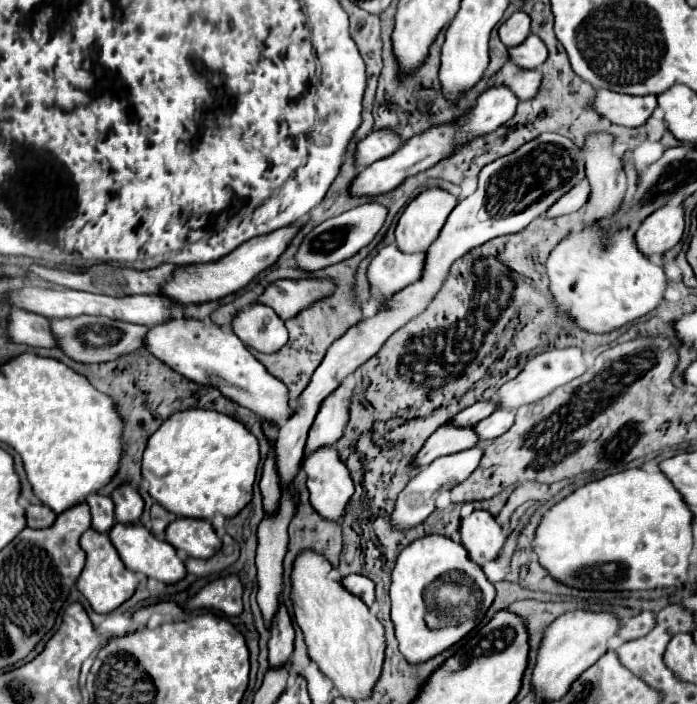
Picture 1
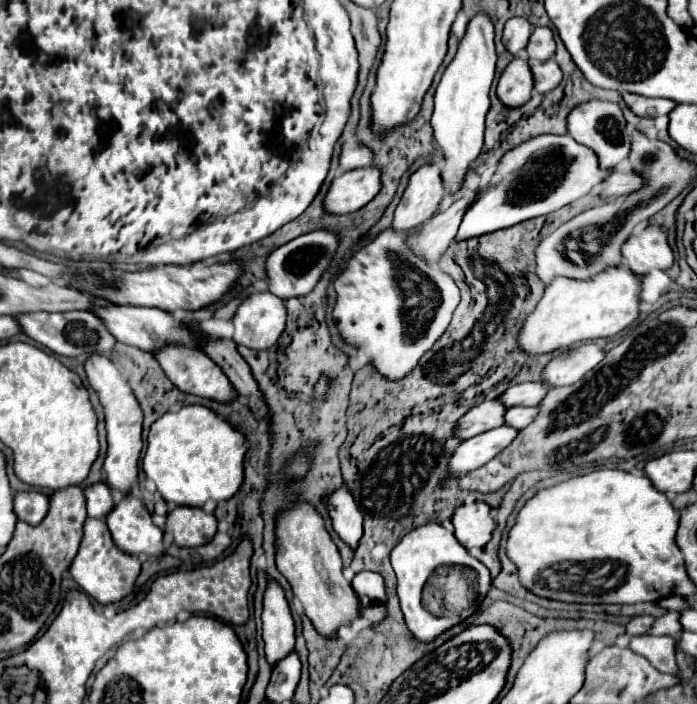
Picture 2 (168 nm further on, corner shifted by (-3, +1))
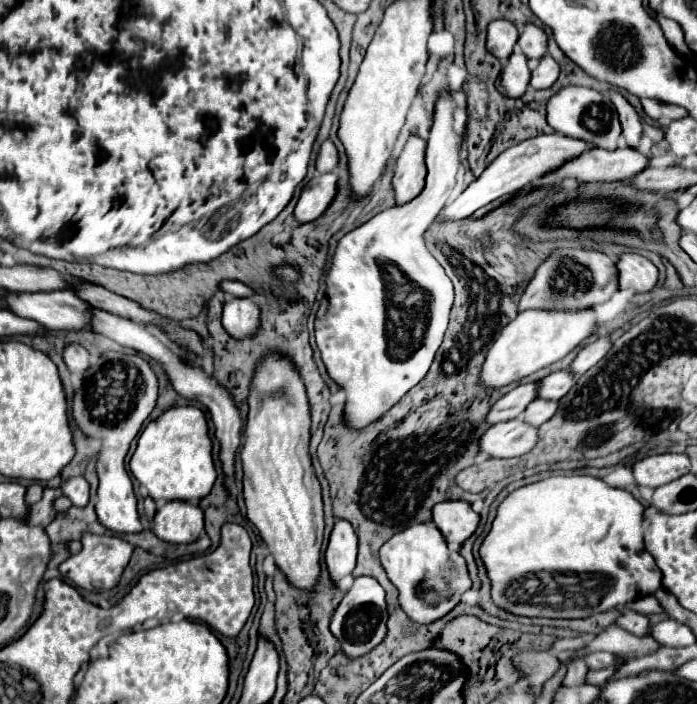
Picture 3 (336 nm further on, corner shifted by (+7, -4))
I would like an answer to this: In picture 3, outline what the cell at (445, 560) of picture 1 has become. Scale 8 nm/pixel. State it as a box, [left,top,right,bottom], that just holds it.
[381,524,471,624]

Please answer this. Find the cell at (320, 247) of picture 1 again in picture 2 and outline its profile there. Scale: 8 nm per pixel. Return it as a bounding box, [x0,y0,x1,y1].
[265,231,339,301]

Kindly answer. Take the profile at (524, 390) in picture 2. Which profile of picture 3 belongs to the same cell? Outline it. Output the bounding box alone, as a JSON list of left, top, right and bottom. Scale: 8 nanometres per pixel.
[537,372,573,400]

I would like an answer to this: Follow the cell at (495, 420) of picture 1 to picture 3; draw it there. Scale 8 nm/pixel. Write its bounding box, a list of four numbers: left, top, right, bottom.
[519,400,557,426]

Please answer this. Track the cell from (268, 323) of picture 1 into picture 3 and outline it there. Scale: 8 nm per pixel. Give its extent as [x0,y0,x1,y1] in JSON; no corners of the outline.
[223,298,261,340]

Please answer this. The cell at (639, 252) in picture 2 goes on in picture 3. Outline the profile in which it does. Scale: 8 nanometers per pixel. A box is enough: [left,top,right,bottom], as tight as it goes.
[617,252,657,292]

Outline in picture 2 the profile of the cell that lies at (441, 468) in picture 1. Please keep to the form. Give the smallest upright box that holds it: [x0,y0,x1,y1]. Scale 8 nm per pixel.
[449,425,519,475]

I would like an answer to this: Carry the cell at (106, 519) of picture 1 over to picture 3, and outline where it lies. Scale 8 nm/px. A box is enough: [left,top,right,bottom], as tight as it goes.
[63,478,89,508]

